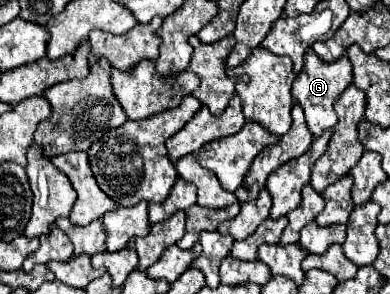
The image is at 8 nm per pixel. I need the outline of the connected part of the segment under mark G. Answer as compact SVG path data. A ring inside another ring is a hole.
M311 49L305 55L305 67L303 71L295 77L293 81L293 97L301 103L305 117L307 117L307 127L309 131L319 137L323 131L331 129L337 123L337 115L333 111L333 103L339 99L339 95L351 85L353 81L353 67L349 63L349 59L343 55L337 61L325 63L323 59L319 59Z

